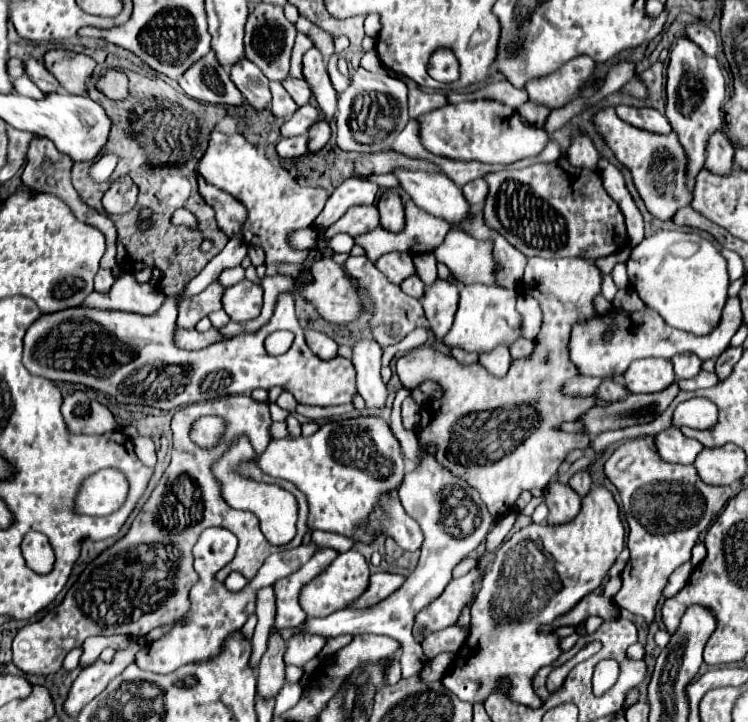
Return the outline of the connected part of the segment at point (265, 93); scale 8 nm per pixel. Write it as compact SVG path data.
M244 58L240 60L240 64L234 64L230 78L238 86L238 90L244 94L246 102L256 110L262 110L270 104L272 96L268 88L268 78L250 60Z

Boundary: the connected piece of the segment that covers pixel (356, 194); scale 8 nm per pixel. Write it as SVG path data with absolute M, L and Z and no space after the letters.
M360 176L348 178L332 192L332 196L328 198L324 210L320 212L320 216L316 218L314 224L320 230L328 228L334 222L338 222L348 208L374 204L376 194L378 194L378 186L374 182L370 182L366 178L360 178Z

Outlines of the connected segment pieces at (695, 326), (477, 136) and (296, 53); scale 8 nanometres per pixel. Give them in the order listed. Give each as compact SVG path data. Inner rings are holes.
M658 232L644 238L626 260L628 276L638 296L672 328L696 336L710 334L728 300L728 270L720 250L696 232Z
M490 100L448 104L418 118L420 136L432 154L452 160L480 160L490 164L512 164L536 156L548 142L548 134L530 124L522 124L516 110Z
M298 34L296 36L296 44L294 44L294 50L292 50L292 68L290 68L290 76L294 76L296 79L303 79L302 76L302 56L306 50L310 50L314 44L312 40L306 36L306 34Z

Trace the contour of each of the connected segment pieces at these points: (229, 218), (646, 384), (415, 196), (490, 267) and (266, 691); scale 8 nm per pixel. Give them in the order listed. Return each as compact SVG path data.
M198 174L198 192L200 196L216 210L216 222L220 230L224 230L230 238L242 238L242 226L246 220L246 210L240 200L230 196L228 192L208 184L200 174Z
M664 358L634 360L624 372L624 384L632 394L660 392L672 382L676 382L676 374L672 362Z
M396 170L400 188L428 214L448 220L450 226L460 226L468 216L472 216L470 204L466 202L460 186L456 186L444 174L426 174Z
M452 228L446 234L446 240L436 248L434 252L438 262L444 262L452 274L456 276L458 282L462 284L490 284L496 286L496 266L494 266L494 256L492 256L492 242L490 240L476 240L468 232Z
M272 634L268 640L268 650L262 656L258 664L258 694L268 700L274 698L282 686L286 684L284 680L284 650L286 644L278 634Z

